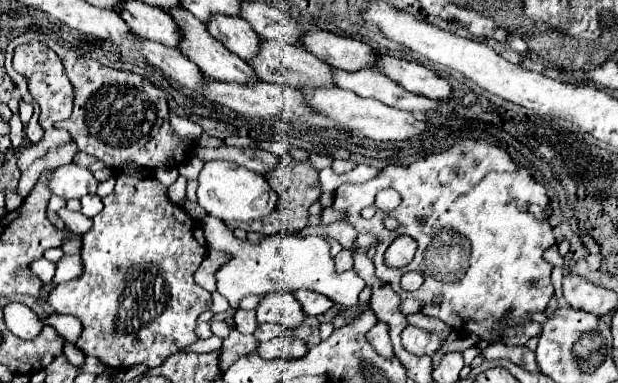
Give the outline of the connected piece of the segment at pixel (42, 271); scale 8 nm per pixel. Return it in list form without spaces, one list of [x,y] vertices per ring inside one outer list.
[[[44,257],[36,260],[31,265],[31,271],[43,282],[48,284],[55,274],[56,264],[49,262]]]

